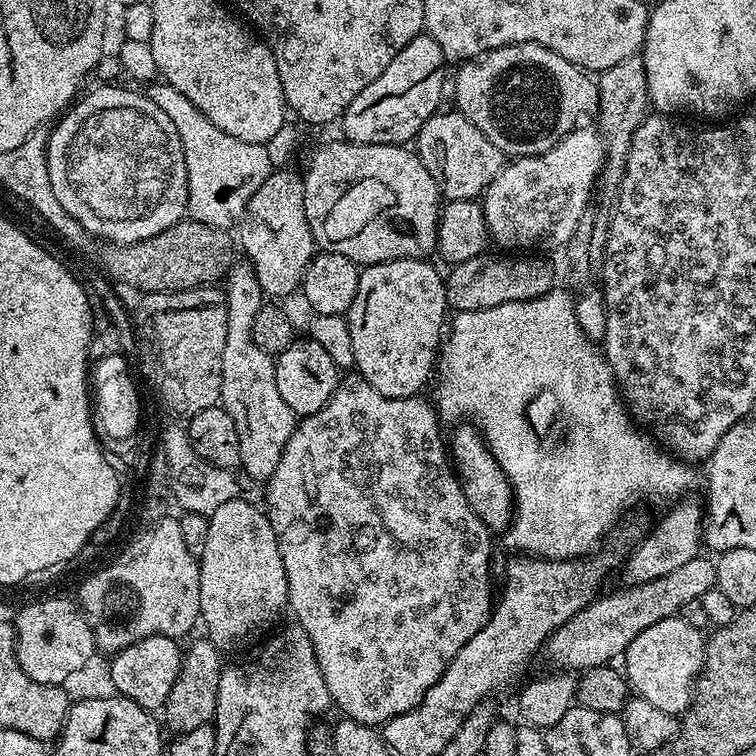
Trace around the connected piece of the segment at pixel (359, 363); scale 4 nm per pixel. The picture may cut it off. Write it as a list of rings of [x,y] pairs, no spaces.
[[[427,259],[422,260],[391,260],[390,262],[382,262],[381,264],[369,264],[367,267],[361,271],[360,277],[358,278],[358,294],[354,294],[354,302],[350,306],[350,310],[346,313],[346,319],[348,325],[350,326],[350,339],[354,342],[354,362],[356,363],[355,371],[358,373],[359,379],[365,380],[370,386],[374,386],[374,390],[378,390],[378,394],[382,394],[386,398],[406,398],[407,396],[414,396],[420,393],[423,393],[425,390],[424,383],[427,382],[428,379],[431,378],[432,372],[434,376],[434,369],[437,367],[438,364],[438,353],[441,351],[442,348],[442,336],[440,340],[440,331],[445,331],[446,328],[446,316],[444,320],[444,311],[449,311],[449,305],[447,300],[447,290],[445,288],[445,277],[442,275],[440,276],[440,272],[438,269],[435,268],[434,265],[428,264],[432,263],[429,262]]]

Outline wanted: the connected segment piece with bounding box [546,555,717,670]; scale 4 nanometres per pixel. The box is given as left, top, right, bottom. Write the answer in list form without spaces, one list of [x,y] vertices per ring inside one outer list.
[[[703,555],[696,556],[686,566],[678,566],[662,578],[654,578],[645,584],[621,587],[621,592],[610,596],[601,595],[583,608],[574,618],[570,618],[553,632],[546,644],[546,652],[552,655],[553,665],[564,670],[587,670],[607,665],[615,658],[623,657],[624,651],[654,622],[677,615],[686,602],[701,600],[709,590],[716,587],[716,566]]]

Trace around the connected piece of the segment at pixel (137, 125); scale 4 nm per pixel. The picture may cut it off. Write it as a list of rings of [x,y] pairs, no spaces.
[[[96,86],[89,96],[81,95],[51,125],[48,133],[48,169],[50,170],[50,186],[54,186],[54,194],[58,202],[62,202],[62,210],[70,214],[93,237],[105,236],[105,241],[118,244],[133,244],[139,240],[150,238],[170,226],[174,226],[179,220],[185,219],[188,211],[188,179],[186,178],[186,158],[182,150],[182,142],[174,122],[164,111],[158,110],[154,102],[148,99],[143,91],[131,92],[128,88],[116,88],[120,86]]]

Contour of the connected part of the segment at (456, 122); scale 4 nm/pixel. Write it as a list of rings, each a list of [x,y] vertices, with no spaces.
[[[459,110],[444,111],[437,111],[436,115],[424,123],[414,141],[414,151],[422,166],[430,170],[430,178],[434,178],[440,187],[440,195],[445,201],[476,200],[483,197],[488,183],[504,168],[505,154]]]

